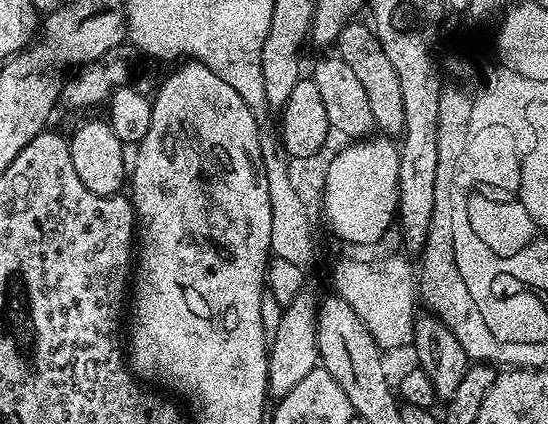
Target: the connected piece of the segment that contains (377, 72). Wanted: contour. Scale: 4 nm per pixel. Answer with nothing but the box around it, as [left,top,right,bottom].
[335,20,405,136]

